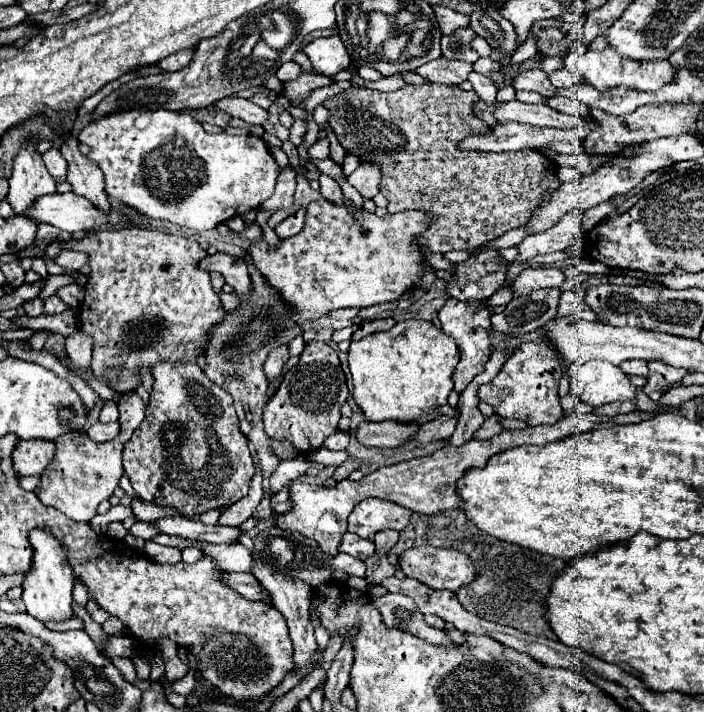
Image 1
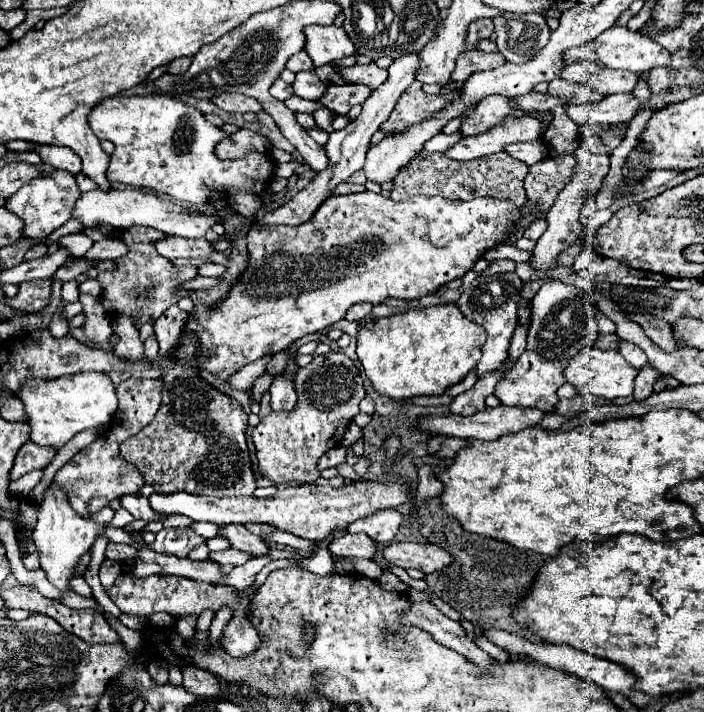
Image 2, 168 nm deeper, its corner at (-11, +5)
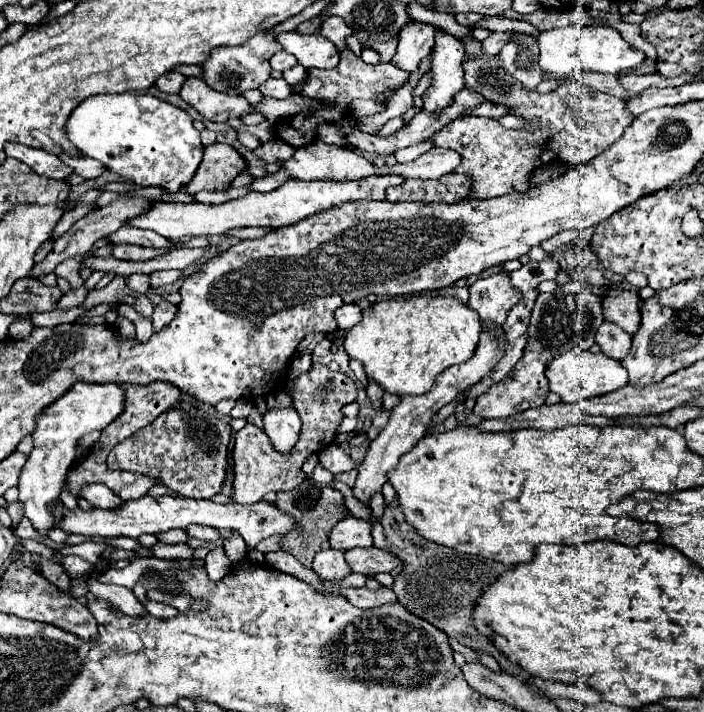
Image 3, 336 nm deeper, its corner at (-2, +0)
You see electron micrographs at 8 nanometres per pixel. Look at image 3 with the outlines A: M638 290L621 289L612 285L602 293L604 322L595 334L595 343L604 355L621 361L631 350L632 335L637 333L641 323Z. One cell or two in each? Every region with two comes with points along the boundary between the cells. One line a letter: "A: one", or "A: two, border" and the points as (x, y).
A: two, border (604, 321), (614, 322), (631, 335)

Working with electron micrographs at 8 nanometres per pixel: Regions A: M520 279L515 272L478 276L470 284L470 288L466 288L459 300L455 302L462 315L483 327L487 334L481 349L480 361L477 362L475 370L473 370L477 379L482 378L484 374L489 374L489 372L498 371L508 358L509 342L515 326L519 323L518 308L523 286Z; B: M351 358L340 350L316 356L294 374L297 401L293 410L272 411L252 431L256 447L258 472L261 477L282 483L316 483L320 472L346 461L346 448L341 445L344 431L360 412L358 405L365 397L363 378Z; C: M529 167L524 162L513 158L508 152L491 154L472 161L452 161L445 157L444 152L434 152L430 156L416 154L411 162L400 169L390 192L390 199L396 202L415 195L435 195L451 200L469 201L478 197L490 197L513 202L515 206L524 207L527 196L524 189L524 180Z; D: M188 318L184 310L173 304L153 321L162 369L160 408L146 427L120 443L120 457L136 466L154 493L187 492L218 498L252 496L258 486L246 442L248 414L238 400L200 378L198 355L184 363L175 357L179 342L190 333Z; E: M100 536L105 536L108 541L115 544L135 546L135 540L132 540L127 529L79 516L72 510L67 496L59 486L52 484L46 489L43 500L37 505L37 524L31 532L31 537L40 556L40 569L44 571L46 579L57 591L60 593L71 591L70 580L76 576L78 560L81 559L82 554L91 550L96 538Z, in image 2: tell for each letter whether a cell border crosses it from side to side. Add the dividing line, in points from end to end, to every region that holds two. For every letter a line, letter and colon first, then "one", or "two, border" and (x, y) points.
A: one
B: two, border (341, 445), (331, 447), (316, 462), (315, 467), (319, 472)
C: one
D: one
E: one

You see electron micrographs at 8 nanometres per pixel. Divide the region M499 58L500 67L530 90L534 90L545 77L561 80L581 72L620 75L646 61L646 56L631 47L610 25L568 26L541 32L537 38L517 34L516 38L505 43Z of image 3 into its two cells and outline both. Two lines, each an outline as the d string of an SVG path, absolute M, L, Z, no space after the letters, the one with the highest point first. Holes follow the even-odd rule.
M568 26L539 33L536 38L539 47L538 63L545 77L561 80L572 74L593 72L600 74L624 74L640 64L646 56L631 47L612 26Z
M517 34L516 38L505 43L499 53L500 67L518 79L526 89L534 90L545 78L538 56L536 38L528 34Z

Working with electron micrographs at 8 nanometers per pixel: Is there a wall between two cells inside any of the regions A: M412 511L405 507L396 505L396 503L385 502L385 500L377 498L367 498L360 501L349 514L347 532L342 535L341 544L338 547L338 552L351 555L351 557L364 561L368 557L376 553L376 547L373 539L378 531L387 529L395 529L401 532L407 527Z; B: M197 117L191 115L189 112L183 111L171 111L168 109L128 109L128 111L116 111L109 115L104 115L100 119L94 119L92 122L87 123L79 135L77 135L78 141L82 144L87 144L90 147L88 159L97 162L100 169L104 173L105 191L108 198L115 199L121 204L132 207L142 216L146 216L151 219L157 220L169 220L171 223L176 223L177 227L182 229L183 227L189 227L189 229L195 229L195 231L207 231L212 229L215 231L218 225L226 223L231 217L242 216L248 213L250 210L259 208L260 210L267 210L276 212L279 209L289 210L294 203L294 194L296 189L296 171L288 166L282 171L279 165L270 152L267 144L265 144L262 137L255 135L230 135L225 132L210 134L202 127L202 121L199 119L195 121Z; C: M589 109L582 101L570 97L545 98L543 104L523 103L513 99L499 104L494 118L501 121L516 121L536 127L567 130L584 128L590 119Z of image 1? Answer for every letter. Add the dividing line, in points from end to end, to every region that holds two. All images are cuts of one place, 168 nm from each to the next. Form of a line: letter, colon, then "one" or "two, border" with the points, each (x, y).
A: two, border (347, 532), (350, 531), (371, 540)
B: two, border (281, 170), (276, 176), (272, 193), (259, 208)
C: two, border (543, 104), (559, 112), (588, 119)

